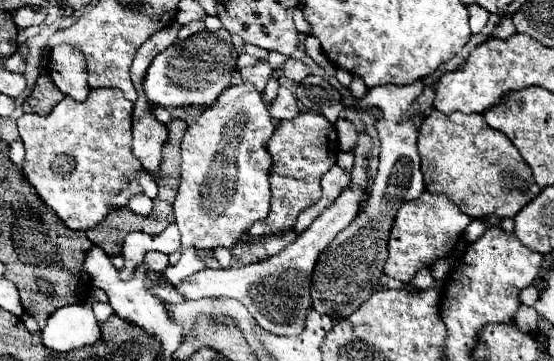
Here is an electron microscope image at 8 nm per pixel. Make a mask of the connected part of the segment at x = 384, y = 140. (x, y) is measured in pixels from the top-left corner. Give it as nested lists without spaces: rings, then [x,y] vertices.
[[[382,116],[376,118],[376,130],[380,138],[380,166],[370,188],[370,198],[354,222],[342,230],[320,254],[312,274],[312,308],[334,318],[350,316],[378,288],[388,252],[386,240],[396,210],[402,202],[414,200],[424,192],[424,178],[420,172],[420,156],[416,148],[418,130],[414,124],[408,118],[396,122]]]

